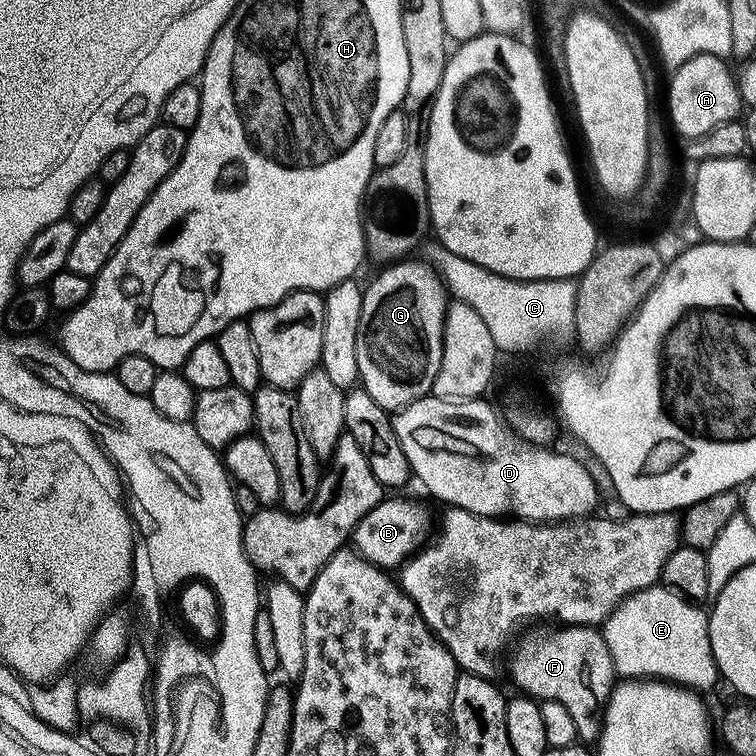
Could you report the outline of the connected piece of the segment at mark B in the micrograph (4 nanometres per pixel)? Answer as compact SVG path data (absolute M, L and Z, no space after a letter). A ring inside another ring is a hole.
M392 494L374 506L352 532L355 551L372 564L385 570L399 569L409 556L416 555L434 532L434 516L416 500L407 500L404 494ZM392 496L392 497L391 497Z

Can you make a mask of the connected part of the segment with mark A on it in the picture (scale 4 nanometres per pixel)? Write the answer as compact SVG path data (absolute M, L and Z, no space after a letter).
M700 53L690 58L684 65L671 73L672 81L668 84L668 116L672 124L687 138L695 138L702 134L710 134L714 126L722 126L722 122L730 122L741 114L742 101L740 91L736 85L736 76L727 68L725 61L719 56L710 53Z

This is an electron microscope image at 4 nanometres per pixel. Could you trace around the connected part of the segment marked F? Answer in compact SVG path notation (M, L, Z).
M565 624L552 626L549 632L532 632L524 637L520 645L515 645L516 653L512 656L512 678L520 688L521 693L527 694L537 701L553 700L562 702L574 718L574 730L581 741L599 741L600 731L604 725L604 705L608 703L618 675L614 662L611 661L610 650L604 641L603 631L599 627L587 624Z

